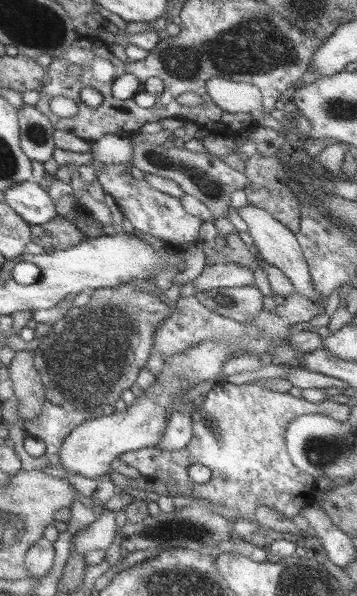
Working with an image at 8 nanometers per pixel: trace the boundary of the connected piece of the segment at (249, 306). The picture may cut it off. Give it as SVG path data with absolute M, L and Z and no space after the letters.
M256 286L215 288L195 294L195 299L210 312L241 323L253 321L264 310L263 297Z

